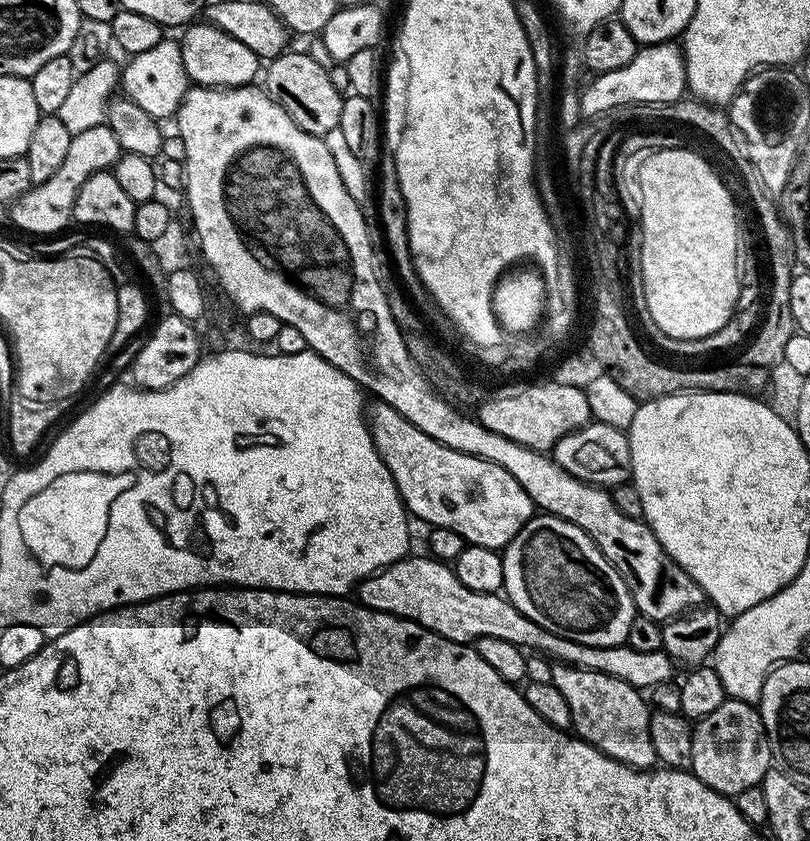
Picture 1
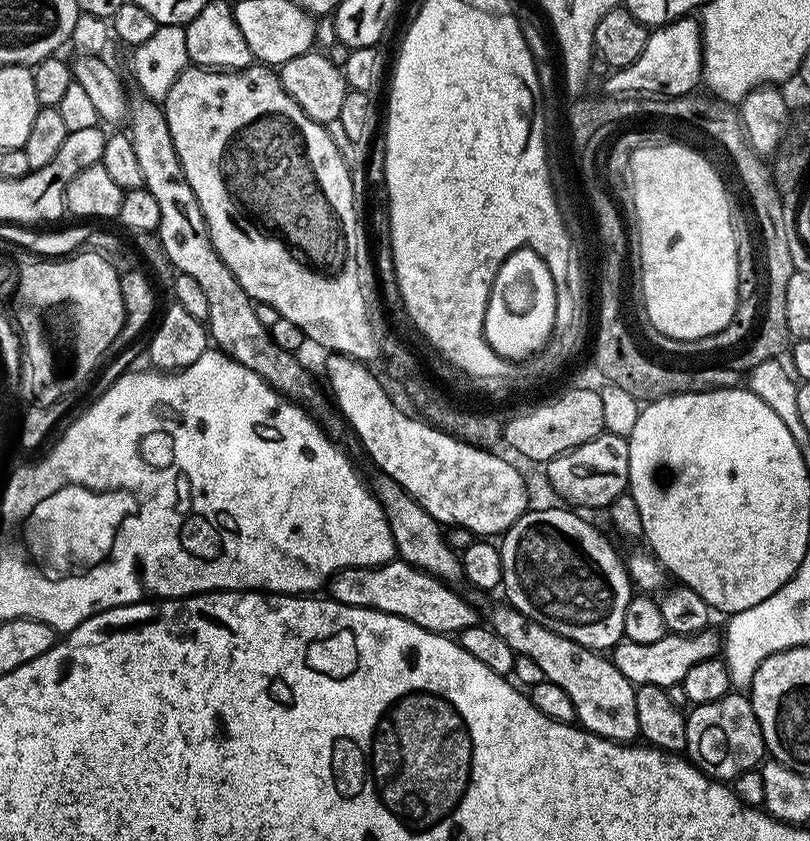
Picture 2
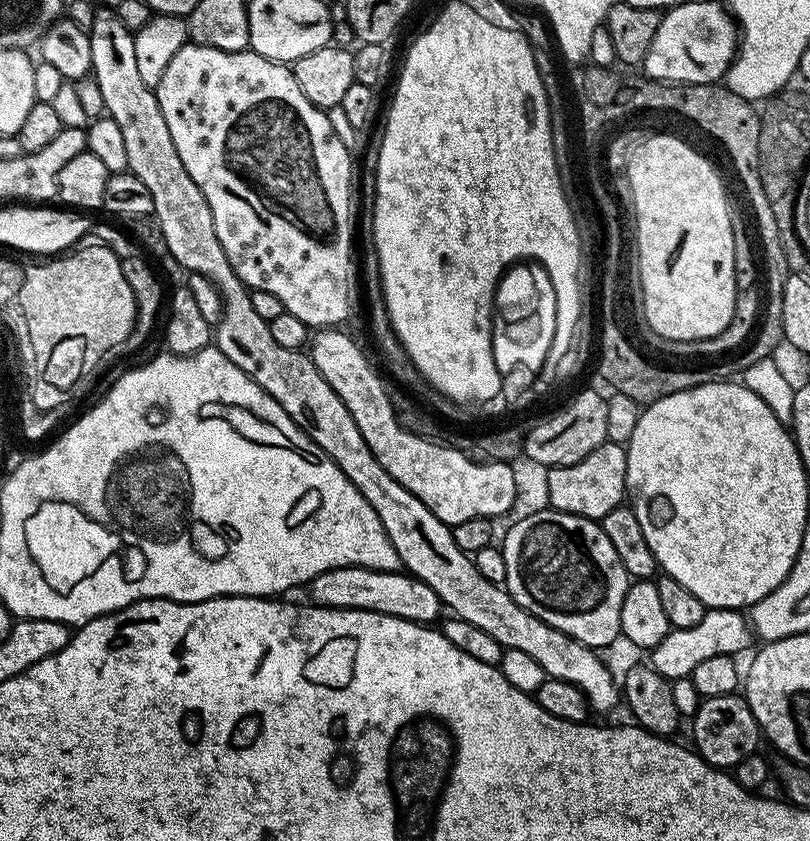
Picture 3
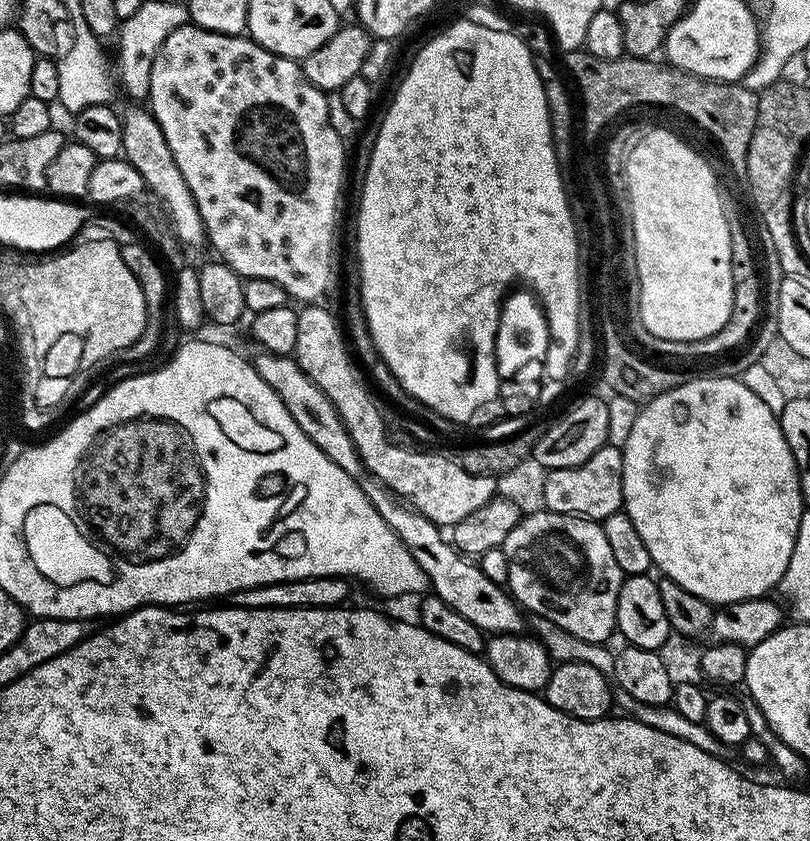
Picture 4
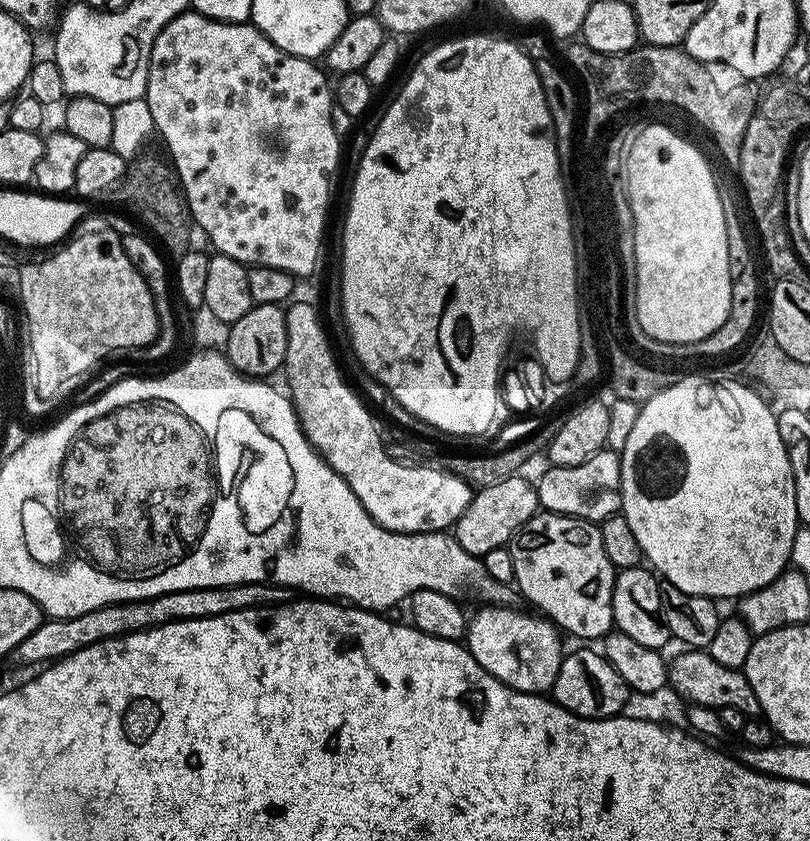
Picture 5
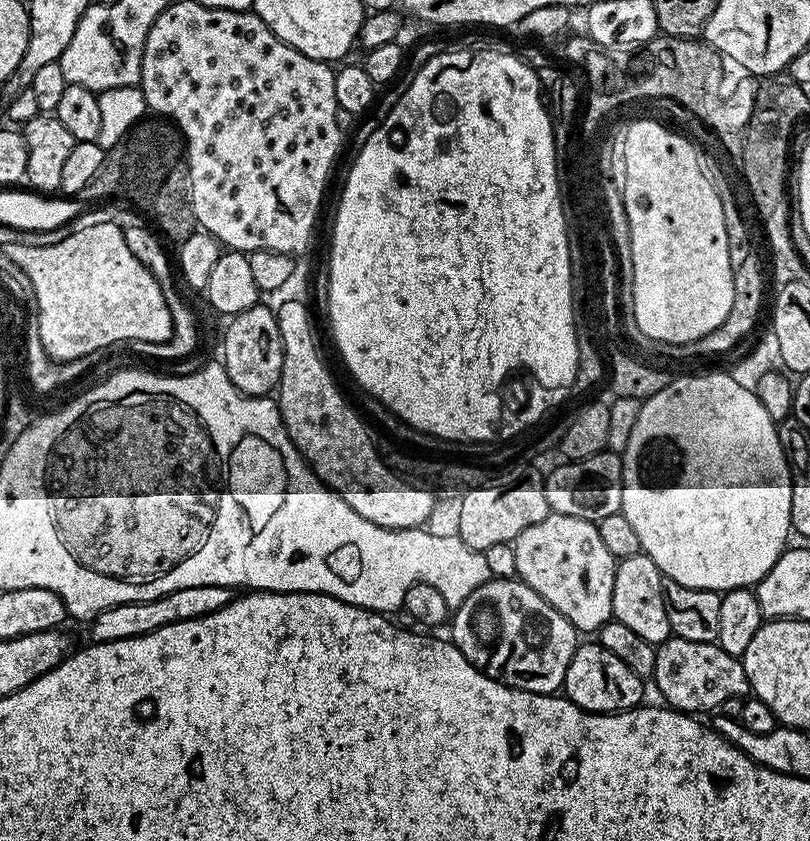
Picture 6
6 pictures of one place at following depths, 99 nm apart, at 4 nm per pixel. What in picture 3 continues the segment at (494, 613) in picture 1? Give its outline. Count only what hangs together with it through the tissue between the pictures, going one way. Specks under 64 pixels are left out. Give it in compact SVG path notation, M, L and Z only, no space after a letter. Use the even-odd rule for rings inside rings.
M342 566L334 570L326 570L315 576L306 585L306 592L312 595L311 603L317 608L366 610L387 616L397 616L403 620L413 620L415 624L425 626L441 619L442 605L438 594L434 594L434 590L426 586L426 582L416 579L415 576L404 570L383 572L373 568ZM710 608L705 611L698 626L669 630L666 638L662 638L662 642L658 642L658 646L651 649L650 663L652 668L658 670L658 674L662 674L667 680L682 680L691 677L694 668L708 658L719 655L739 657L739 652L753 647L752 640L754 641L752 625L749 617L741 609Z

